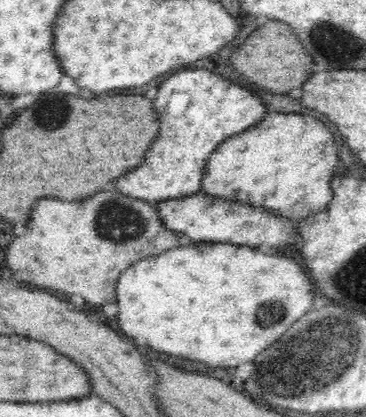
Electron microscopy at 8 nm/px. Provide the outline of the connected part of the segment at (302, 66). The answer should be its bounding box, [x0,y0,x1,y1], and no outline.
[230,21,314,95]

